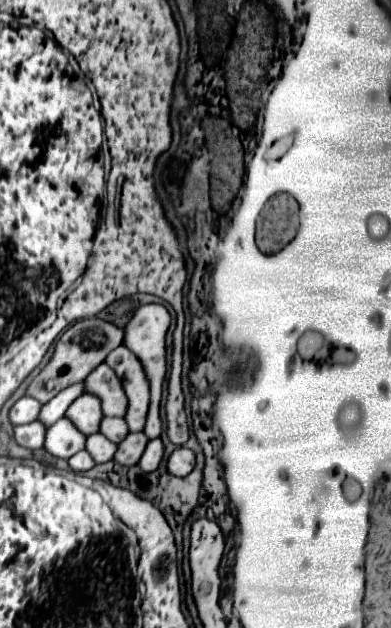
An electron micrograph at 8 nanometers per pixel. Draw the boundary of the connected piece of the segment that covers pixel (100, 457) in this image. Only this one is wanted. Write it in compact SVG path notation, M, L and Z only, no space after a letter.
M90 435L86 441L86 451L94 457L96 463L108 463L116 455L116 443L108 441L104 435Z

